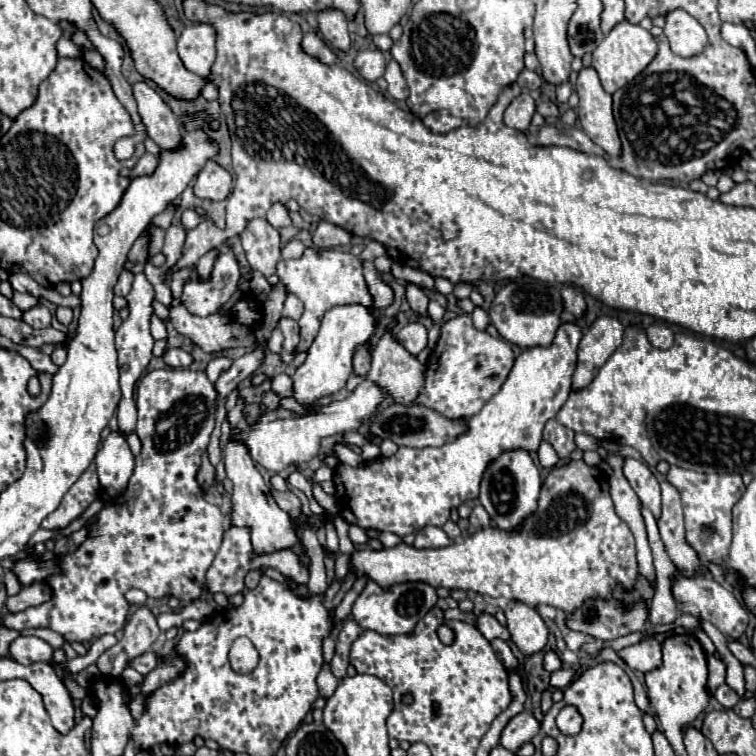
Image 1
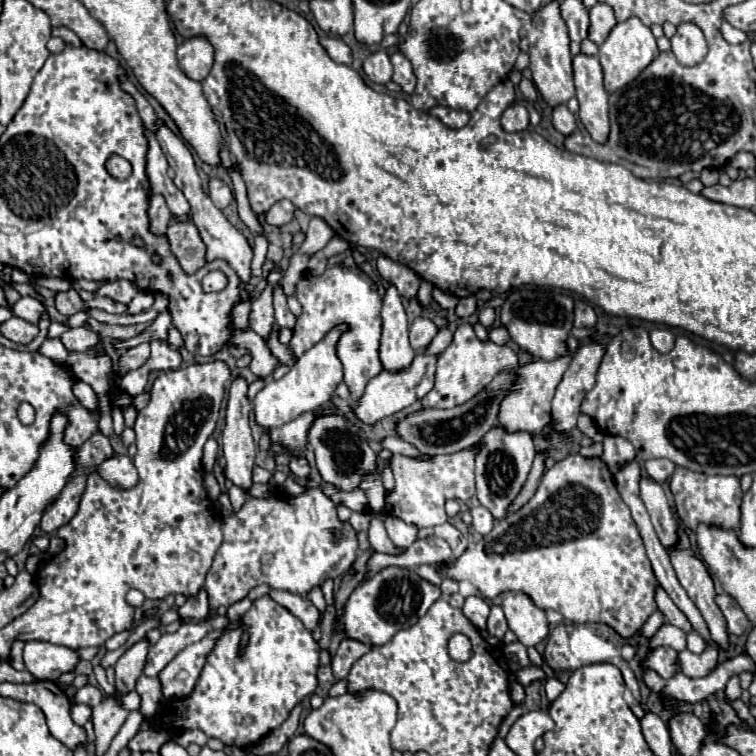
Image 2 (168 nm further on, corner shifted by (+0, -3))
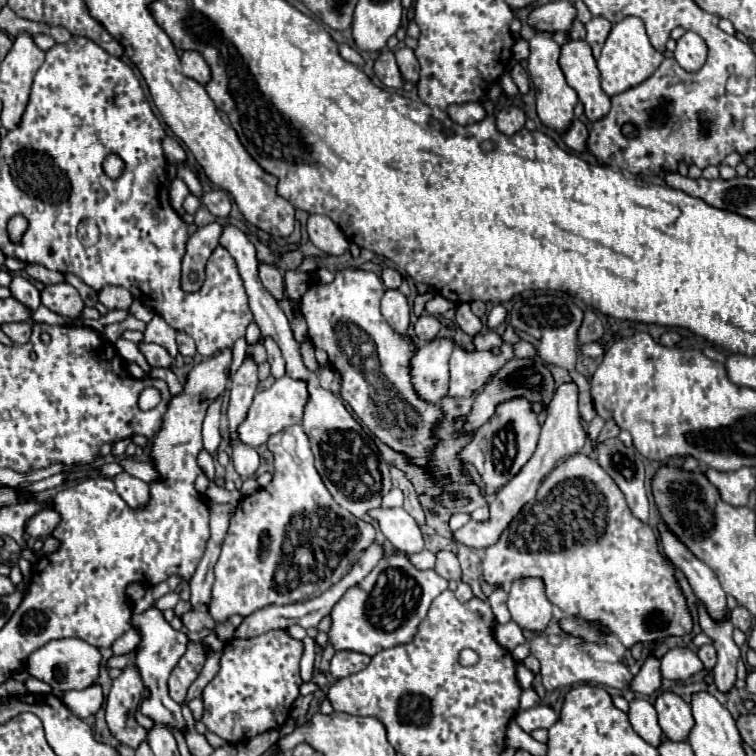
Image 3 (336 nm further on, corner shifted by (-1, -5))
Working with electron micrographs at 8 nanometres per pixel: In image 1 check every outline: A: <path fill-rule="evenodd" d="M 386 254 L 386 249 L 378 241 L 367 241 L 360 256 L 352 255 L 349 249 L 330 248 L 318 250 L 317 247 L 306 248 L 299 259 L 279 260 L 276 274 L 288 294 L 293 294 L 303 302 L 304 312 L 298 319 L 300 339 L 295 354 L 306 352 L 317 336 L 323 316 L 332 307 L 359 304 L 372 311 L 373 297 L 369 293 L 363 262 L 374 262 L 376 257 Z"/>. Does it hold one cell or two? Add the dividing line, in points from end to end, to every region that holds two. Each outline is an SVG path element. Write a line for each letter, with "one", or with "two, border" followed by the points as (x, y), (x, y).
A: one

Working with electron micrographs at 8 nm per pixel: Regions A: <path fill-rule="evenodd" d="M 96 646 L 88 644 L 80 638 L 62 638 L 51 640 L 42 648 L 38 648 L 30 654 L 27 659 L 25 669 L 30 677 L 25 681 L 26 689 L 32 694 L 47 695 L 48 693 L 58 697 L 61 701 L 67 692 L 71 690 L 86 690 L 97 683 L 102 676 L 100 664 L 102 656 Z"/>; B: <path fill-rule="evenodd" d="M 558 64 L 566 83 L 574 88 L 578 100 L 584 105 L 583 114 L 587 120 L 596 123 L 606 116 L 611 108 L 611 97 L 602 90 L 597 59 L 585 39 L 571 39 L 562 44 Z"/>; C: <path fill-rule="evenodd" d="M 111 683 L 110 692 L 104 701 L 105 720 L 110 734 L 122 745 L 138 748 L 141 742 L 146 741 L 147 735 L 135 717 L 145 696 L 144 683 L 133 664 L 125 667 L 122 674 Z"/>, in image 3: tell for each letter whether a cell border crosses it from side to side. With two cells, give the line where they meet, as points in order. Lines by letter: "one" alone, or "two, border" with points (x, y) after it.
A: two, border (30, 677), (33, 676), (45, 682), (51, 692)
B: one
C: one

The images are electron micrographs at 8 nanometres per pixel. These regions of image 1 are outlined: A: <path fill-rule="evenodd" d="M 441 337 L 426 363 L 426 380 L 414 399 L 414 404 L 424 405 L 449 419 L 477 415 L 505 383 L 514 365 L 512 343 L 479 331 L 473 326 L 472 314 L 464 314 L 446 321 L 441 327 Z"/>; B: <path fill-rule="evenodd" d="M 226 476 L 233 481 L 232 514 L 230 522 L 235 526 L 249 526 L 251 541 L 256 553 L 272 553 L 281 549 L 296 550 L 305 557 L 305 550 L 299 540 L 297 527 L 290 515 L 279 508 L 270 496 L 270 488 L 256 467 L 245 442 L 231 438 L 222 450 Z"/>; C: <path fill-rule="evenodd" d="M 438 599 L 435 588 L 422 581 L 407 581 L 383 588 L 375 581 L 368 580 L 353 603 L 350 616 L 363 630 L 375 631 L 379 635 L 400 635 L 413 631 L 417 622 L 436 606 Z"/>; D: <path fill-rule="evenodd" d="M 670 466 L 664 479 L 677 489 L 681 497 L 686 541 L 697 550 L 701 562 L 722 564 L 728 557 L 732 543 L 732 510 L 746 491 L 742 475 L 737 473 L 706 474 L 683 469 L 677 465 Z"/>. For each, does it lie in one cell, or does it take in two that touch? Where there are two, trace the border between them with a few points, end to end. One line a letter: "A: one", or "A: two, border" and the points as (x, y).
A: one
B: one
C: one
D: one

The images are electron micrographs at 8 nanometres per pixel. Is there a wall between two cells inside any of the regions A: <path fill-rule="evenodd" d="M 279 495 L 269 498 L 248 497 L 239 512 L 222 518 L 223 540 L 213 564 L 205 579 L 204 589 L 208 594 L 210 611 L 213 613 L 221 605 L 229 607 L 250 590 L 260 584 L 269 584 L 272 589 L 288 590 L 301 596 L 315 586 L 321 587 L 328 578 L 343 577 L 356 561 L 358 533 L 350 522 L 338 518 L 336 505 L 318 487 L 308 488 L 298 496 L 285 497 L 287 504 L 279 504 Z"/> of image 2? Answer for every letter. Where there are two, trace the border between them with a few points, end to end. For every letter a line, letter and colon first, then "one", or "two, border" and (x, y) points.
A: one

